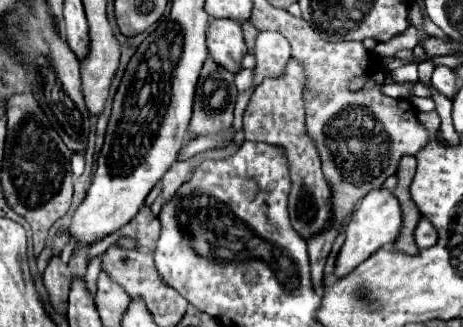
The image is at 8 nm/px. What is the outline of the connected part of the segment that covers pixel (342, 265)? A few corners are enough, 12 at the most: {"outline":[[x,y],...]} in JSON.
{"outline":[[369,192],[353,212],[335,276],[353,272],[401,230],[393,192]]}

